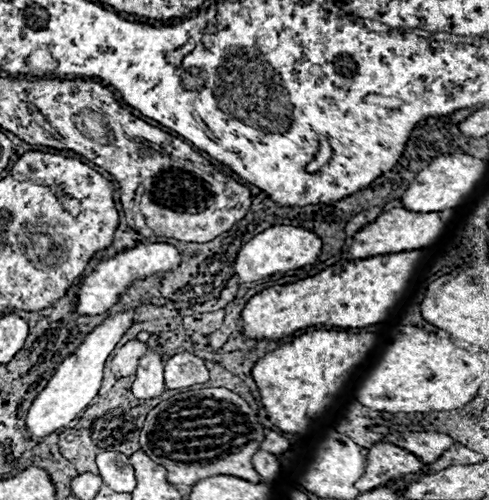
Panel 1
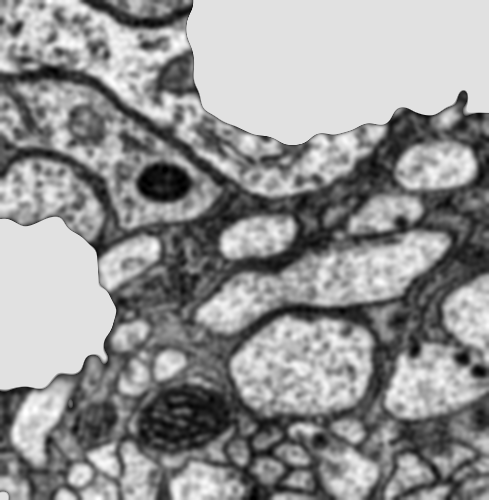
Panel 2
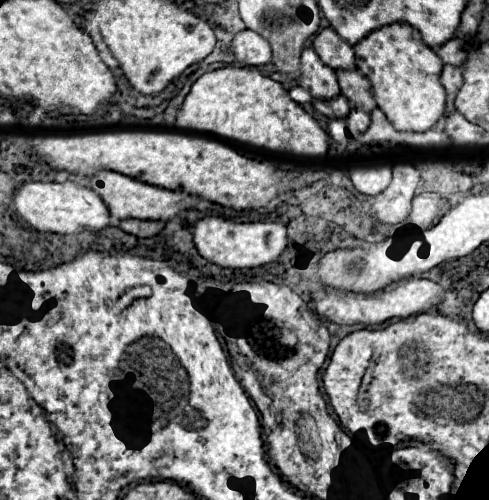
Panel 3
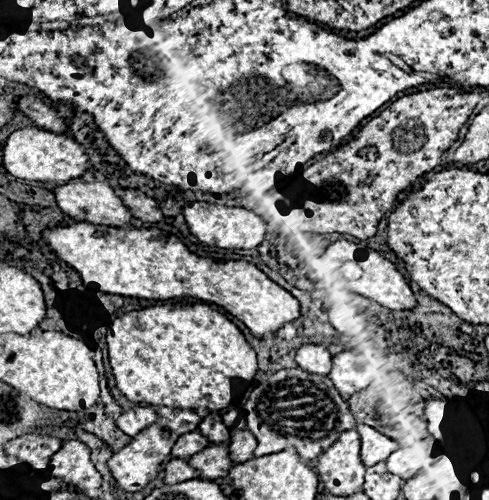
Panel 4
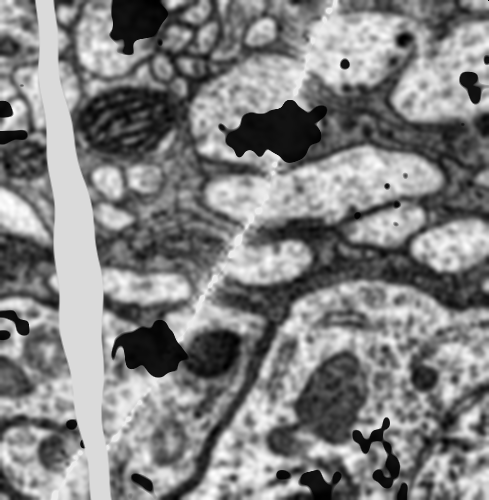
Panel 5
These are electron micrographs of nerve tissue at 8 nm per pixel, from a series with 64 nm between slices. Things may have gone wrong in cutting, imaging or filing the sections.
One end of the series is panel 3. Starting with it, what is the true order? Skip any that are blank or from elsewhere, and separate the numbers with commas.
3, 1, 5, 2, 4

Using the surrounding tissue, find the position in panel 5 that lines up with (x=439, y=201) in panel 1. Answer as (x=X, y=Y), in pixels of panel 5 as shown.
(x=429, y=236)

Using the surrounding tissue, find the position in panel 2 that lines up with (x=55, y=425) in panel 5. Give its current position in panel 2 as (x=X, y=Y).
(x=0, y=172)

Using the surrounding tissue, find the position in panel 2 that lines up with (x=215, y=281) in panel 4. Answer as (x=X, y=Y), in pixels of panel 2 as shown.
(x=268, y=290)

